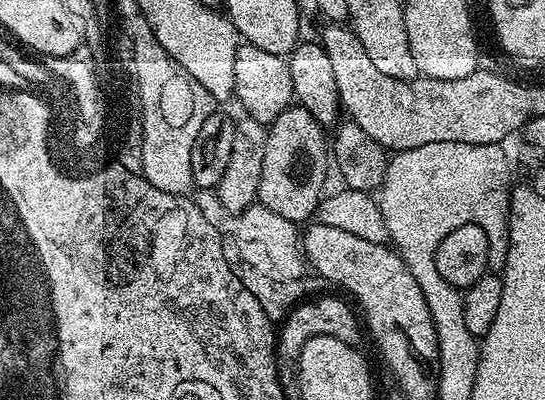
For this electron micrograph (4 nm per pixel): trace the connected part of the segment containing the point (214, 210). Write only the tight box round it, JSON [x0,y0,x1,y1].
[196,191,308,281]

